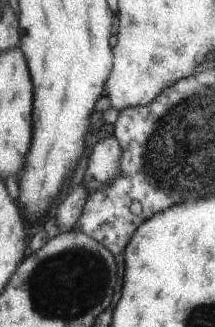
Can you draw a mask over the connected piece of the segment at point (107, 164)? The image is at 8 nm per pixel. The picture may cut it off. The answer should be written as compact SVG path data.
M106 136L98 140L92 146L90 154L87 154L88 162L81 182L89 194L106 186L106 182L110 182L118 174L119 143L114 136Z

